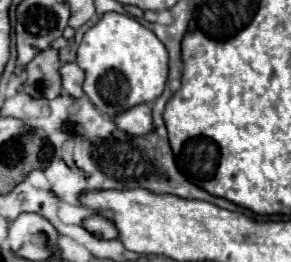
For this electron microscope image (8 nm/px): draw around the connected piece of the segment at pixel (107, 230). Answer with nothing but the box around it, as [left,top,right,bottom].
[82,214,118,240]

